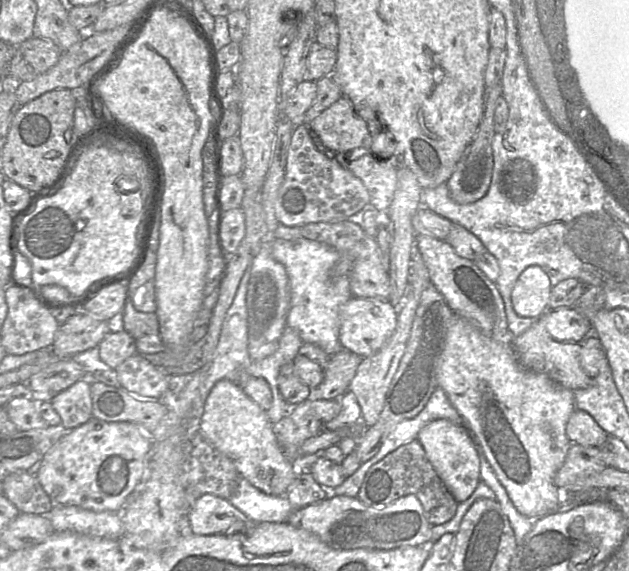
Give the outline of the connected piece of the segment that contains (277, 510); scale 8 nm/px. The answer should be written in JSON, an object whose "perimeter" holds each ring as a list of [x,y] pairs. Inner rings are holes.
{"perimeter":[[[242,477],[228,501],[255,523],[287,522],[292,512],[300,509],[292,506],[286,496],[267,495]]]}

